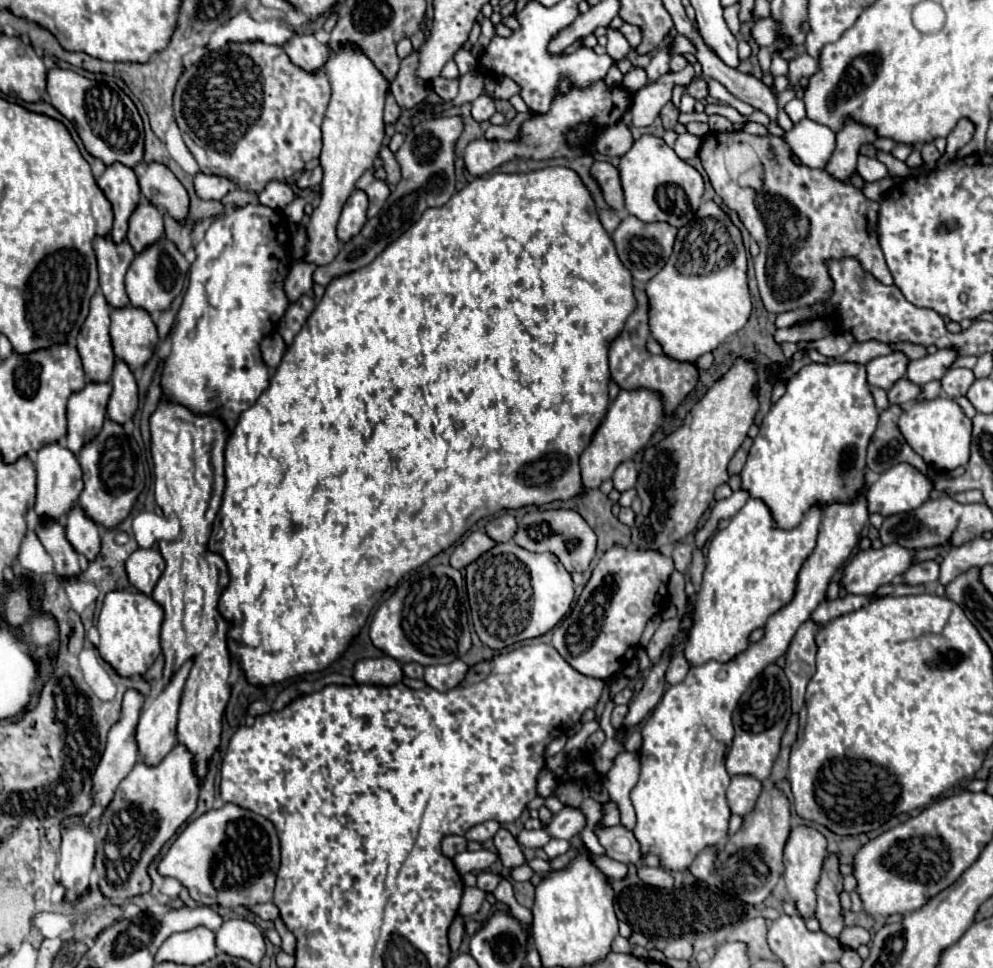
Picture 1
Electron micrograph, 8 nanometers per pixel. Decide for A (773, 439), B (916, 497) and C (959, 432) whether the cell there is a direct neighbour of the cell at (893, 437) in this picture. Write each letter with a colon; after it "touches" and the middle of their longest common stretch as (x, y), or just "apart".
A: touches (869, 442)
B: touches (905, 463)
C: touches (908, 443)

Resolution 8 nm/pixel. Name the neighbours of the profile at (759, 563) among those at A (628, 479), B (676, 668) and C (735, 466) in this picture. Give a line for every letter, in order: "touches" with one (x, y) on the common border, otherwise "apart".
A: apart
B: touches (685, 658)
C: apart

